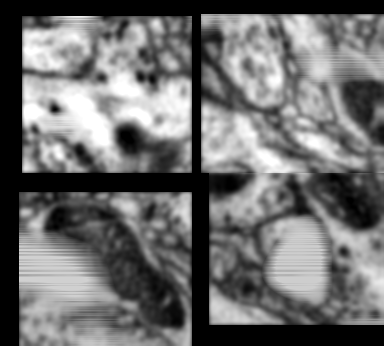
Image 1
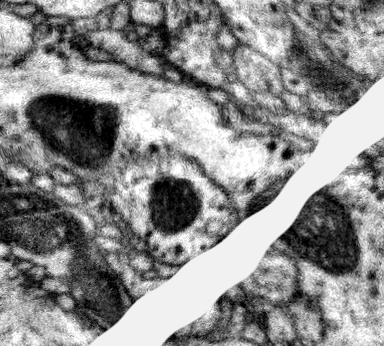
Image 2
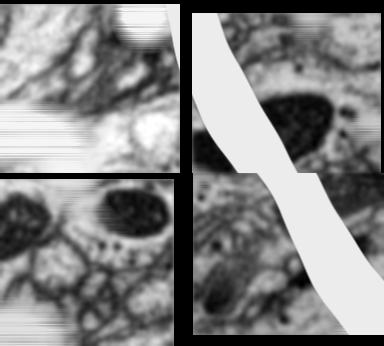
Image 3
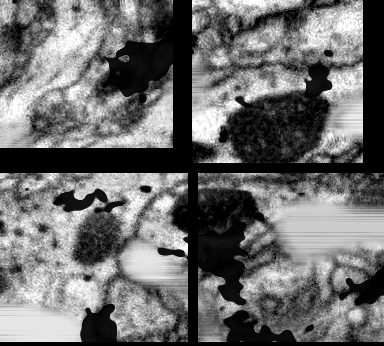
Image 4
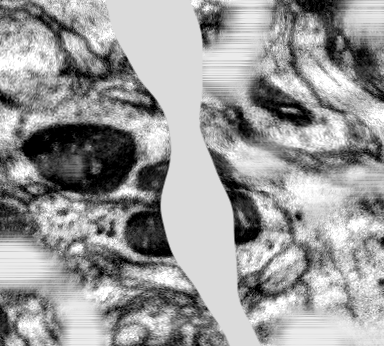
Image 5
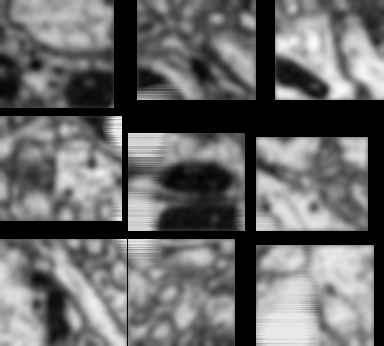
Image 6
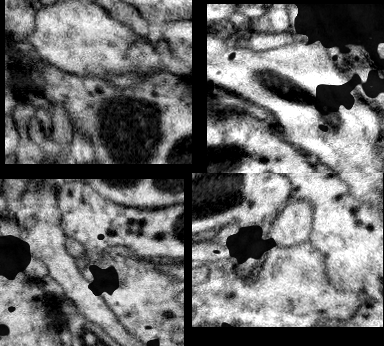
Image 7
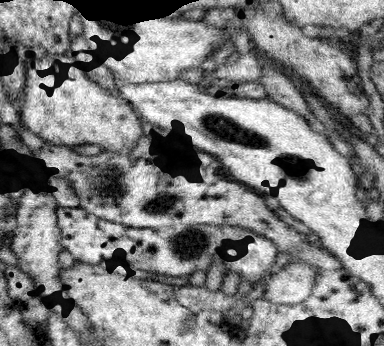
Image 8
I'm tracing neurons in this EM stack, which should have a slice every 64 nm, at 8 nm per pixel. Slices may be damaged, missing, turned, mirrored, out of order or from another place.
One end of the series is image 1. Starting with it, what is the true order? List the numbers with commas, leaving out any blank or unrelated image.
1, 2, 3, 4, 5, 6, 7, 8

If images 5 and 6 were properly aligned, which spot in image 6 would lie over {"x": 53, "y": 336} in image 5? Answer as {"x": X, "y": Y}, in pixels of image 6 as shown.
{"x": 110, "y": 320}

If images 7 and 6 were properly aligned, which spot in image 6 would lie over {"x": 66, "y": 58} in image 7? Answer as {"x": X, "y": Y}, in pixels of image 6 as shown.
{"x": 50, "y": 37}

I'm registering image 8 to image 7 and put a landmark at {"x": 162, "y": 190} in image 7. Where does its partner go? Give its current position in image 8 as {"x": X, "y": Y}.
{"x": 148, "y": 215}

